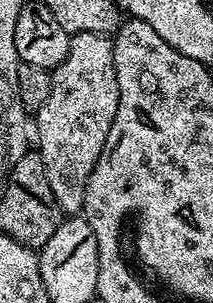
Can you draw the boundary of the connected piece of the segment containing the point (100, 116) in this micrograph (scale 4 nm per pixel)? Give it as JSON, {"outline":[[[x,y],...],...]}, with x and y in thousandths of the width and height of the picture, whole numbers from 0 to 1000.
{"outline":[[[484,109],[333,112],[310,195],[239,244],[235,314],[216,314],[216,340],[160,373],[160,439],[188,449],[178,502],[286,706],[357,710],[390,693],[423,564],[441,564],[479,485],[498,485],[498,446],[516,446],[554,366],[526,122]]]}

